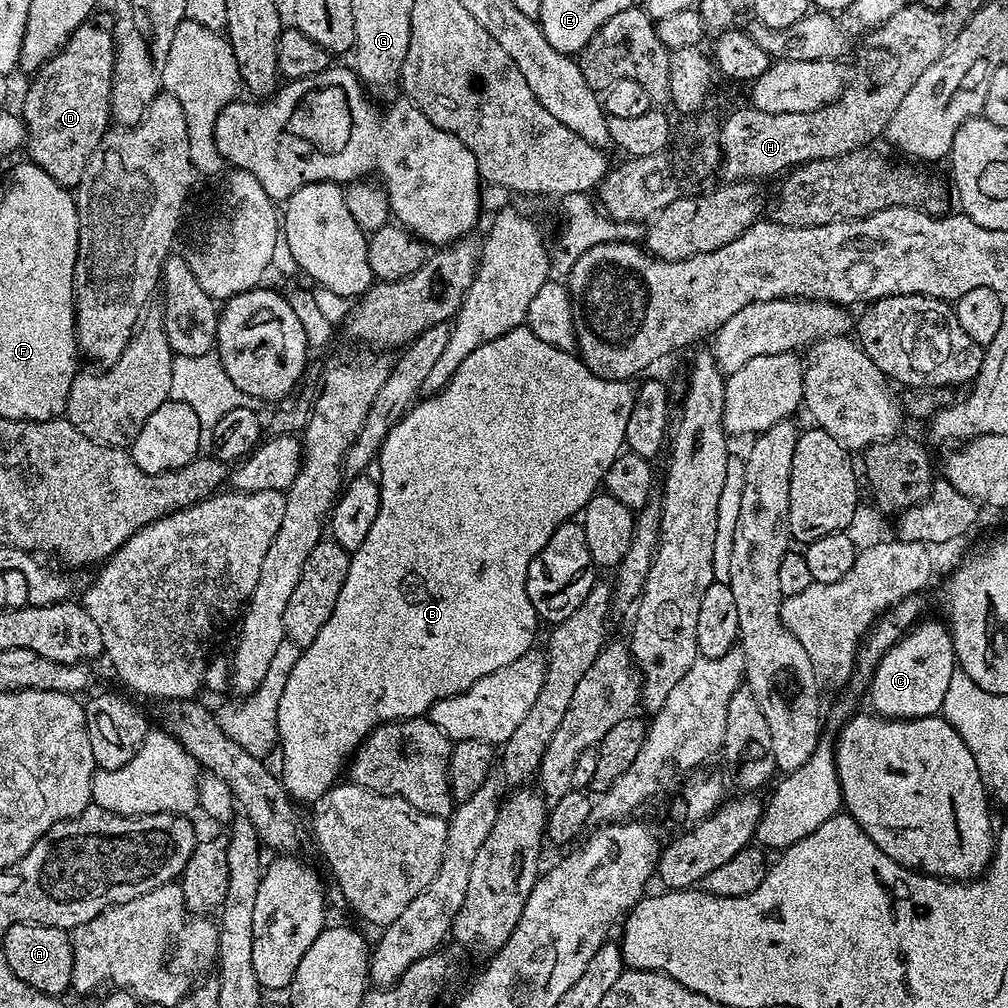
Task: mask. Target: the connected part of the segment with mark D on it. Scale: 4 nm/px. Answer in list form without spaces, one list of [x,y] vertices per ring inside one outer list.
[[[86,22],[78,26],[78,30],[64,43],[63,48],[39,69],[38,74],[31,77],[32,85],[24,96],[22,119],[27,159],[42,170],[46,170],[46,174],[50,174],[54,182],[69,190],[75,189],[76,183],[86,170],[86,162],[90,162],[94,150],[100,145],[101,138],[110,128],[108,103],[114,78],[116,44],[112,40],[111,27],[104,25],[103,28],[100,24],[92,23]]]

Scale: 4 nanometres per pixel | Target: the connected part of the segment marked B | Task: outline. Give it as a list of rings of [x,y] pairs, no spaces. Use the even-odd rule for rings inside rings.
[[[521,326],[502,334],[502,338],[494,338],[478,346],[478,350],[474,350],[474,354],[470,354],[466,362],[458,366],[443,392],[413,403],[392,427],[390,434],[386,434],[378,457],[378,518],[374,518],[374,526],[370,526],[366,542],[362,542],[358,551],[351,553],[346,582],[332,607],[330,618],[326,626],[318,630],[318,638],[314,638],[314,642],[301,651],[294,670],[290,670],[290,678],[286,678],[282,702],[278,702],[278,753],[284,759],[282,783],[293,801],[315,802],[326,795],[341,779],[340,771],[343,768],[345,771],[346,765],[355,757],[364,741],[381,724],[423,717],[440,700],[465,692],[487,672],[522,658],[522,654],[533,647],[538,617],[526,594],[526,574],[530,570],[530,562],[542,551],[546,542],[550,542],[550,534],[554,534],[559,524],[573,519],[597,495],[610,466],[620,457],[626,444],[626,422],[630,422],[630,412],[636,402],[637,389],[632,386],[627,380],[603,380],[595,376],[579,355],[558,350],[550,346],[550,342],[542,342],[542,338],[538,338],[538,334],[531,332],[527,326]]]

